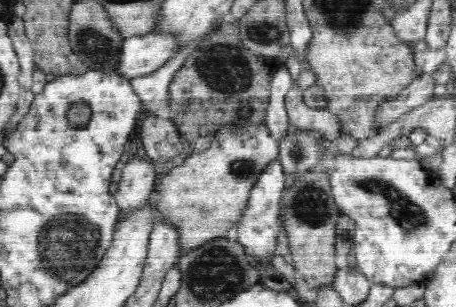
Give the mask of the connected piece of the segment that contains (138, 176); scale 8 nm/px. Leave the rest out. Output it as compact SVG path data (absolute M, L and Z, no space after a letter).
M139 155L124 161L121 181L118 182L117 192L114 194L122 213L143 203L156 190L155 162Z

